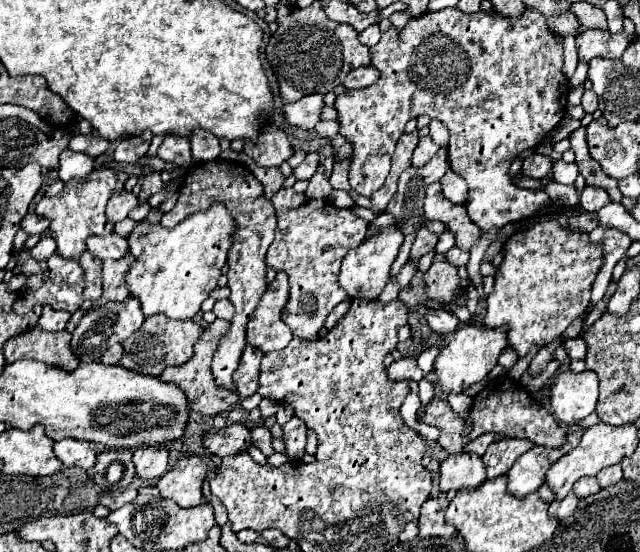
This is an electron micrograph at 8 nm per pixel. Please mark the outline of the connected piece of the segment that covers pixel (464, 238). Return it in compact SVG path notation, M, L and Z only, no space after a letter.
M433 182L431 186L427 186L425 218L443 222L455 234L455 246L459 250L471 250L471 246L479 242L479 236L483 236L477 224L469 220L465 206L457 206L447 198L443 198L439 182Z

